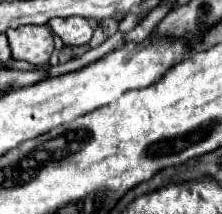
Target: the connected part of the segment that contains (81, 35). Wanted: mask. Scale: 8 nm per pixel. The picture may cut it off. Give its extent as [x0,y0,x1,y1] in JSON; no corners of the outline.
[49,16,93,46]

